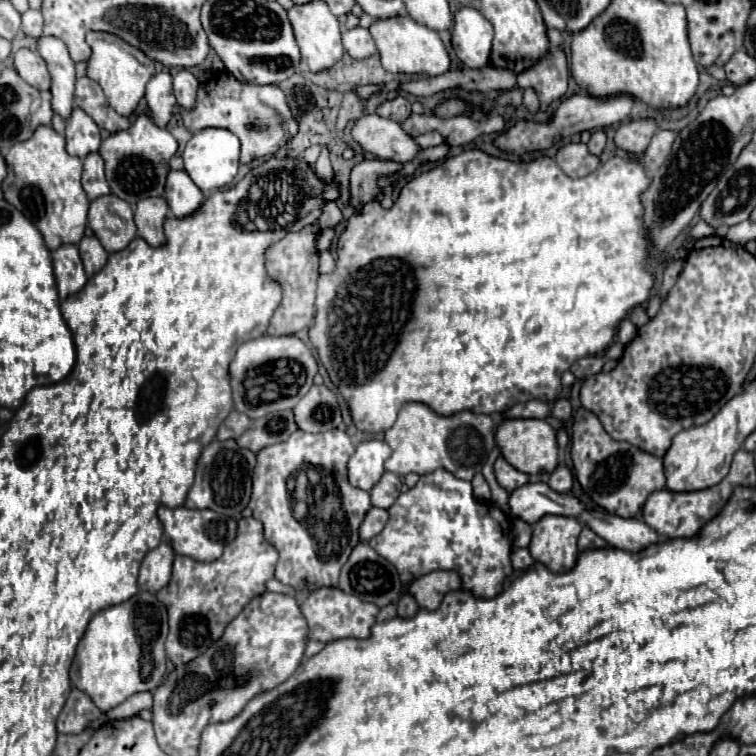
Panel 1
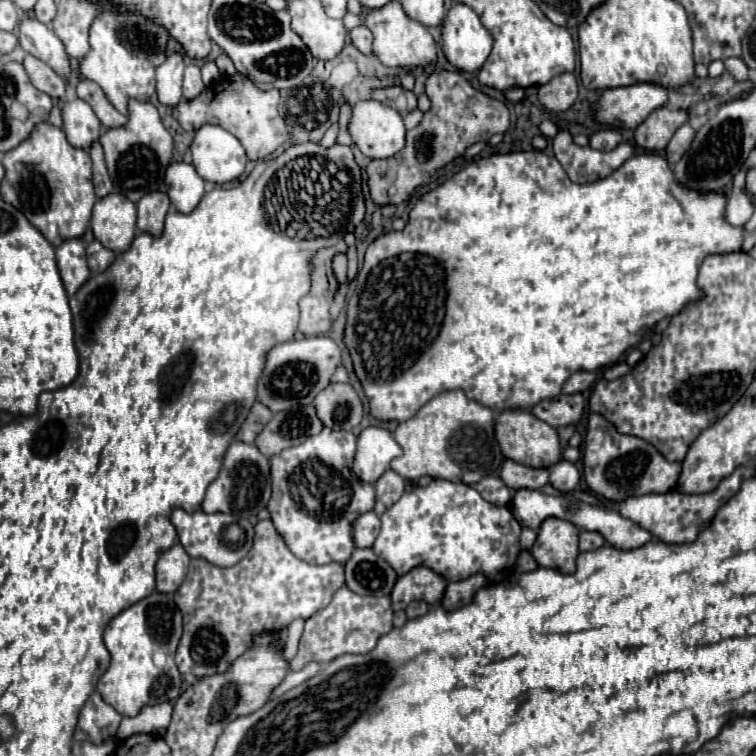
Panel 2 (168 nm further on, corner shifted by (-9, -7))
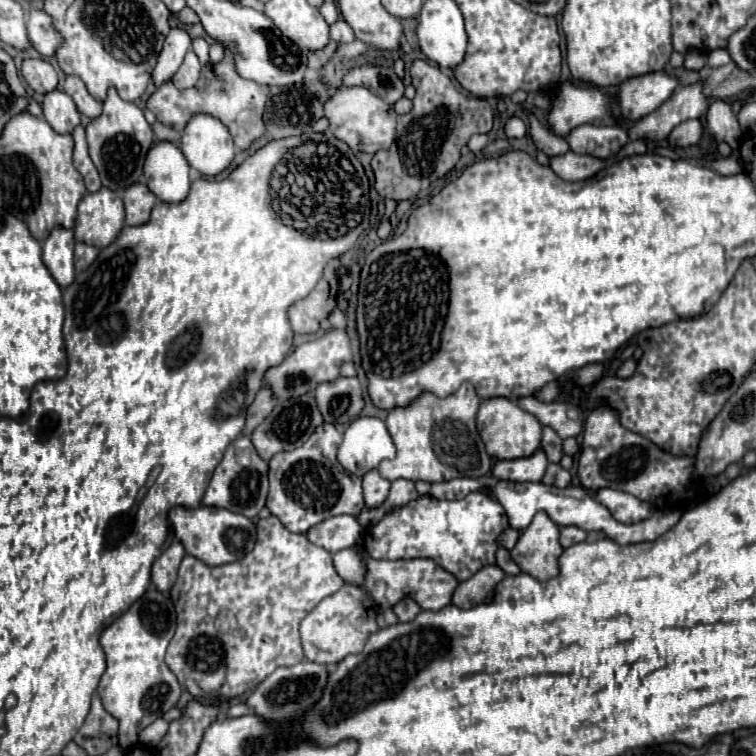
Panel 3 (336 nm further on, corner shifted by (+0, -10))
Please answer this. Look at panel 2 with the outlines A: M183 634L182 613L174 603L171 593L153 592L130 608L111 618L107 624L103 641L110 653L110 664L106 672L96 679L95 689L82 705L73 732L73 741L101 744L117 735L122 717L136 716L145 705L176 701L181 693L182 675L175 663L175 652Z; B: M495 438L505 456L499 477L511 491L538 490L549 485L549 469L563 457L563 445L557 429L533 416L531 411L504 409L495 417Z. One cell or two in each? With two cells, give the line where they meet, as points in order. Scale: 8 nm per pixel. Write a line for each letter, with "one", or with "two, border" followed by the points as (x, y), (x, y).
A: two, border (94, 691), (108, 704), (122, 716)
B: two, border (505, 459), (513, 459), (529, 467), (546, 467), (548, 469)

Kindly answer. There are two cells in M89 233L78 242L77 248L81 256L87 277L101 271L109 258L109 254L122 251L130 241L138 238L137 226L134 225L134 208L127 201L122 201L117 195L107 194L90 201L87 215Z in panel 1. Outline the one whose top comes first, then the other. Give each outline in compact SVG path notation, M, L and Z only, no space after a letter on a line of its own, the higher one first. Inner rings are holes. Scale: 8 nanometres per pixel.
M113 193L90 201L87 222L87 229L109 254L122 251L138 238L133 206Z
M90 232L82 237L81 241L78 242L77 248L88 278L101 271L107 262L107 258L109 258L109 252L103 248L95 234Z

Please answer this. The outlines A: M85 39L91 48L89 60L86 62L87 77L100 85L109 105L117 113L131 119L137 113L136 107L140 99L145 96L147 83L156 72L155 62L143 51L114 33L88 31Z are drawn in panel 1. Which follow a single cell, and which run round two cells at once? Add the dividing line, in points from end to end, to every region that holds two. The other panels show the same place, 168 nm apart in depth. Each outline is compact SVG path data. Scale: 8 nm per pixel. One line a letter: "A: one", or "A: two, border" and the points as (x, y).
A: one

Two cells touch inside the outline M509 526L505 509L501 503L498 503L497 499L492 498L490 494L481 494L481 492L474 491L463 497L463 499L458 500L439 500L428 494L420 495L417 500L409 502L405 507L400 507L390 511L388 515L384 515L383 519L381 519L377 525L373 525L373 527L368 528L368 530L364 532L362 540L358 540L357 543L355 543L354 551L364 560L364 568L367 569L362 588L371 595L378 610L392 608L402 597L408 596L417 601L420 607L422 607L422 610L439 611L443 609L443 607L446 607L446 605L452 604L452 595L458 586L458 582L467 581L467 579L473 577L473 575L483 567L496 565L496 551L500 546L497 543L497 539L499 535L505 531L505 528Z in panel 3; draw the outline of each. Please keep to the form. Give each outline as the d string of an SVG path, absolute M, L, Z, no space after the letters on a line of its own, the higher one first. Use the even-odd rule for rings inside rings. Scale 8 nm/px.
M474 491L458 500L439 500L426 494L420 495L417 500L409 502L405 507L400 507L390 511L388 515L384 515L377 525L373 525L364 532L362 542L367 554L372 559L390 561L433 559L443 569L455 575L458 582L463 582L473 577L481 568L496 565L496 551L500 546L497 539L509 526L505 509L490 494Z
M362 540L355 543L354 551L364 560L364 568L367 569L362 588L371 595L378 610L392 608L405 596L412 597L419 603L422 610L426 611L439 611L446 605L452 604L452 595L458 586L458 579L435 563L433 559L418 558L395 561L372 559L367 554Z

